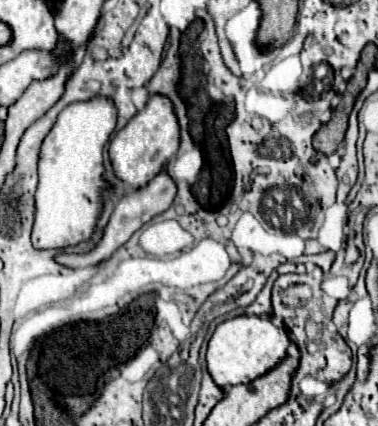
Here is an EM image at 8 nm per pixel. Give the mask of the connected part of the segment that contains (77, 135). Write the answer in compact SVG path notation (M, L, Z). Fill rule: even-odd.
M96 98L80 104L70 104L66 106L52 132L46 136L40 152L40 164L38 164L38 190L36 190L36 220L34 220L34 230L32 230L32 242L36 248L64 248L64 246L74 246L82 240L88 240L94 232L96 218L102 210L100 198L106 194L104 182L102 182L102 150L104 144L110 140L110 134L116 128L116 108L112 100L108 98Z

